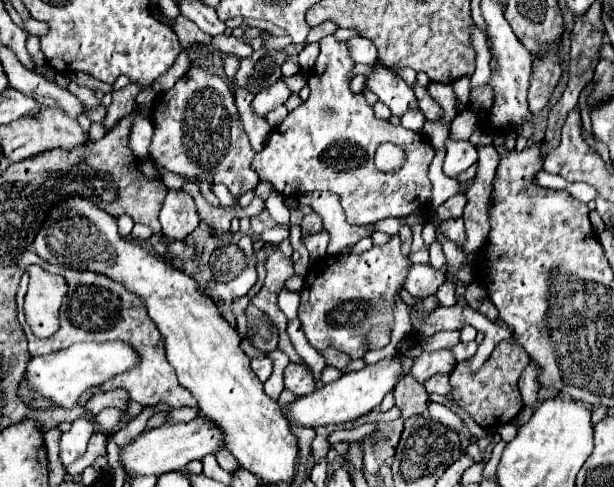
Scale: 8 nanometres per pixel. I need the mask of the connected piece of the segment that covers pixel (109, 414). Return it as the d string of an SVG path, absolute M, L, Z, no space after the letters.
M109 407L97 414L97 422L103 431L108 431L118 423L121 415L121 410L114 407Z

